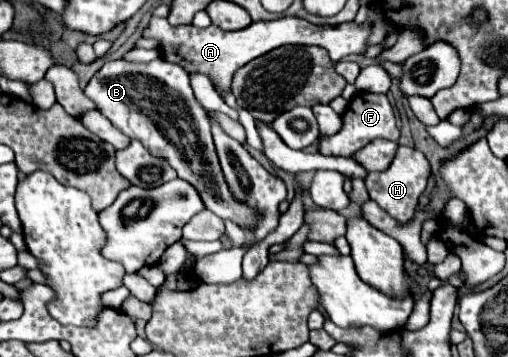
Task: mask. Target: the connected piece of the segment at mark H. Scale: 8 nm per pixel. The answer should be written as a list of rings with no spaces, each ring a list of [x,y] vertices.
[[[399,146],[391,166],[383,172],[369,172],[365,176],[365,186],[367,192],[371,196],[371,200],[375,200],[389,216],[393,216],[397,222],[405,224],[413,218],[419,196],[423,194],[427,180],[429,180],[429,162],[425,158],[423,152],[419,152],[417,148],[407,148],[407,146]]]

